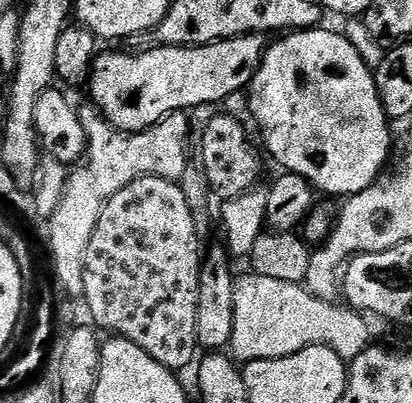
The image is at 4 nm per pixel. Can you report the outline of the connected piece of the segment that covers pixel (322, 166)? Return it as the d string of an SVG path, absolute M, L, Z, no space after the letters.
M313 29L310 31L294 31L288 34L285 34L283 37L277 38L280 39L276 44L269 46L264 53L264 60L260 63L260 68L258 69L258 73L254 78L252 78L252 86L247 88L246 96L248 95L248 107L252 110L252 115L256 118L256 123L258 126L264 130L264 143L263 146L266 148L268 146L268 151L273 155L274 158L277 159L278 162L281 163L283 170L285 172L291 173L293 175L301 175L304 179L308 180L309 183L312 184L313 188L317 192L323 193L325 191L328 195L340 195L339 197L347 197L349 195L357 195L358 193L362 193L367 189L367 187L373 186L381 178L380 170L383 169L384 166L388 163L388 154L392 151L392 127L393 124L390 122L388 114L386 113L386 109L382 105L382 101L380 100L380 94L378 93L378 85L376 84L376 77L373 71L373 68L366 61L362 61L362 57L358 57L358 49L354 49L354 45L350 45L350 41L346 38L343 33L337 33L336 35L332 31L324 31L325 29Z

